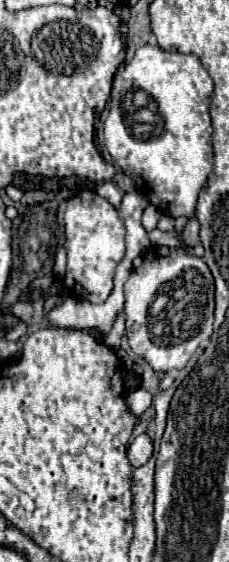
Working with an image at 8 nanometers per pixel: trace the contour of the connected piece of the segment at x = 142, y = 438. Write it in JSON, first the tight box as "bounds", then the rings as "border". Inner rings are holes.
{"bounds":[128,434,154,468],"border":[[[148,434],[136,436],[136,438],[132,440],[132,444],[128,446],[128,460],[130,460],[130,464],[132,464],[134,468],[144,466],[144,464],[150,460],[152,450],[154,450],[154,448],[152,448],[152,440],[148,438]]]}

